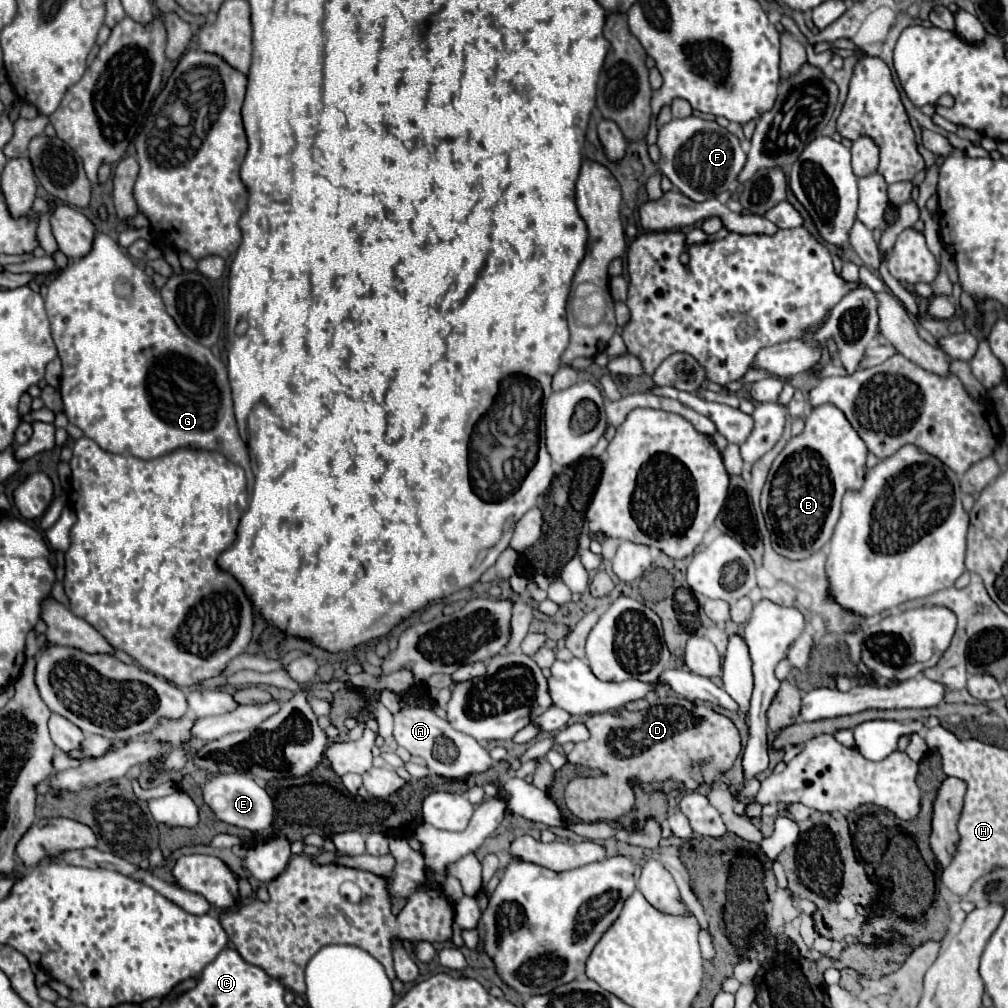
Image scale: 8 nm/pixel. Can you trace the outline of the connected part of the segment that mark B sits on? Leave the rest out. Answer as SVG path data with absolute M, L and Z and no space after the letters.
M832 404L812 408L810 416L806 418L804 432L800 436L794 436L788 442L788 446L778 454L778 458L770 468L766 486L762 490L762 514L766 520L766 528L770 532L774 552L778 552L788 560L804 560L816 554L832 538L844 494L848 490L860 490L864 486L866 454L868 454L866 444L854 432L846 416L838 412L838 408L834 408Z

